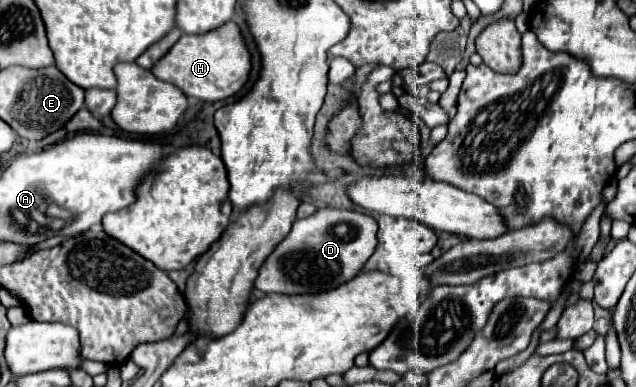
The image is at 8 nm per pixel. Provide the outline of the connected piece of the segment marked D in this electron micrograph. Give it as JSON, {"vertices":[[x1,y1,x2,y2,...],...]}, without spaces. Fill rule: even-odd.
{"vertices":[[320,208,304,220,296,220,292,232,266,258,256,278,256,288,270,294,316,294,334,290,352,280,376,250,378,224,372,216,354,210]]}

